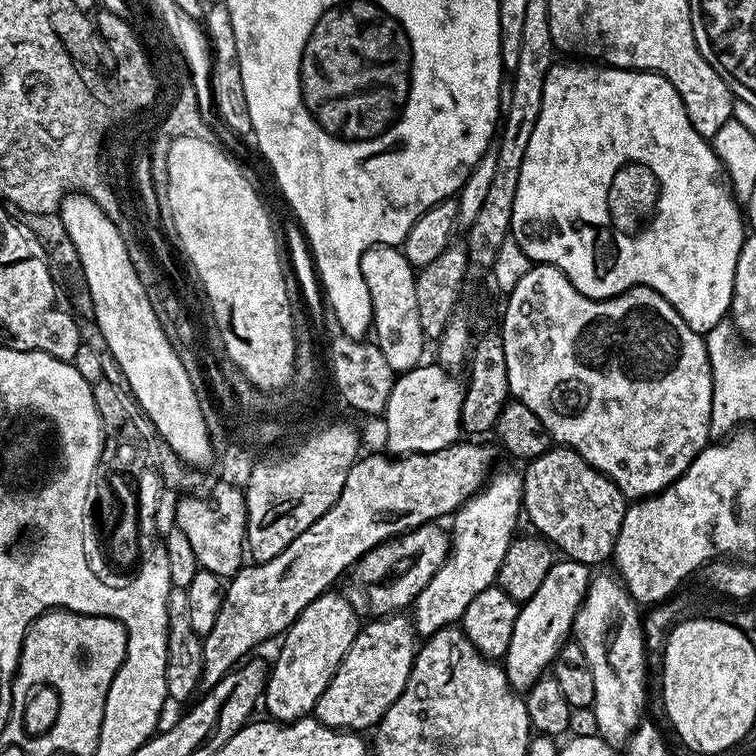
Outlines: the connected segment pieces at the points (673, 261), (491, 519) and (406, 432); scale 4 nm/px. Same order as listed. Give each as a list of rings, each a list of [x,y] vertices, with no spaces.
[[[572,62],[576,64],[560,63],[553,63],[552,69],[546,74],[546,86],[542,86],[542,110],[538,110],[538,122],[534,125],[534,134],[530,134],[530,146],[526,146],[526,158],[522,158],[522,174],[518,174],[518,194],[514,194],[511,239],[516,240],[518,246],[522,246],[522,250],[528,256],[529,261],[537,264],[549,264],[558,270],[562,270],[562,274],[566,274],[566,278],[570,278],[570,282],[578,291],[590,300],[609,300],[611,296],[617,296],[631,288],[652,288],[658,294],[662,294],[662,298],[666,298],[666,302],[670,302],[674,306],[674,310],[678,310],[682,322],[686,322],[686,326],[690,326],[690,330],[706,334],[710,330],[721,327],[725,323],[726,317],[729,315],[732,307],[734,266],[738,266],[738,254],[742,250],[746,239],[746,216],[742,211],[741,205],[740,208],[736,205],[738,200],[732,191],[732,186],[728,179],[728,171],[724,169],[723,162],[720,161],[718,154],[713,150],[711,143],[709,143],[705,136],[698,134],[698,130],[694,130],[694,126],[688,117],[686,106],[678,94],[678,90],[674,90],[672,83],[664,76],[660,76],[656,72],[642,72],[631,68],[597,66],[592,62]]]
[[[497,471],[481,491],[471,496],[454,513],[456,533],[453,531],[450,536],[450,555],[444,565],[436,571],[434,578],[430,578],[430,582],[422,590],[422,594],[418,594],[416,603],[410,608],[410,619],[421,637],[427,638],[433,636],[438,630],[459,625],[466,614],[466,606],[474,602],[474,597],[482,594],[482,590],[495,585],[496,575],[502,566],[502,558],[506,558],[506,550],[512,545],[514,533],[517,531],[516,523],[522,520],[524,502],[523,475],[519,471],[499,472]]]
[[[421,362],[409,372],[399,373],[392,387],[386,410],[382,413],[389,453],[409,456],[415,452],[433,452],[461,439],[460,415],[465,385],[439,363]]]

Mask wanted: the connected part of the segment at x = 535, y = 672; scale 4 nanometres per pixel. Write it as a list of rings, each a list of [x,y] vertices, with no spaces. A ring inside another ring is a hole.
[[[560,558],[553,563],[550,574],[546,574],[538,594],[520,604],[518,622],[514,622],[514,634],[510,638],[510,650],[506,657],[508,680],[513,688],[533,688],[537,680],[555,665],[556,657],[573,635],[576,612],[584,602],[589,583],[589,565]]]

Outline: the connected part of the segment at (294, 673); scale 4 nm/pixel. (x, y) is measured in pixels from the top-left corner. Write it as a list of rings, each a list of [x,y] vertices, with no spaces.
[[[336,590],[326,591],[314,598],[314,602],[310,602],[310,606],[306,606],[306,610],[302,610],[302,614],[298,614],[296,621],[283,633],[284,645],[281,646],[276,661],[271,661],[268,683],[264,685],[262,697],[262,708],[268,711],[265,713],[282,724],[293,724],[295,720],[313,715],[318,698],[322,698],[322,690],[330,686],[330,678],[334,678],[338,666],[342,666],[342,658],[346,658],[350,646],[354,646],[354,638],[361,627],[362,619],[356,613],[355,606],[346,597],[339,596]]]

